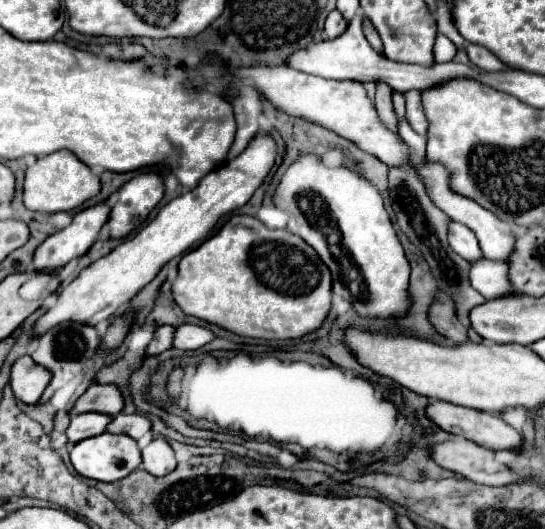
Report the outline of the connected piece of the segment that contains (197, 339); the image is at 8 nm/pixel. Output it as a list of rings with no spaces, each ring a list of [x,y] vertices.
[[[182,324],[174,330],[172,346],[178,348],[178,350],[196,350],[196,348],[208,344],[214,338],[216,336],[206,328],[200,328],[200,326],[194,326],[194,324]]]

